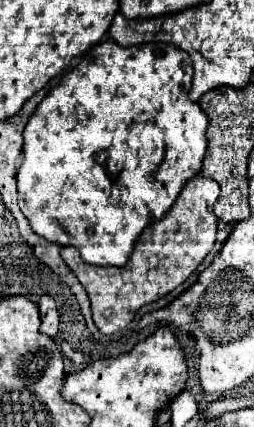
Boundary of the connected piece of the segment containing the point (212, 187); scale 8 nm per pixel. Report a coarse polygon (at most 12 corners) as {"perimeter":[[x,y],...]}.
{"perimeter":[[191,177],[123,267],[63,261],[101,333],[171,293],[215,245],[219,185]]}

